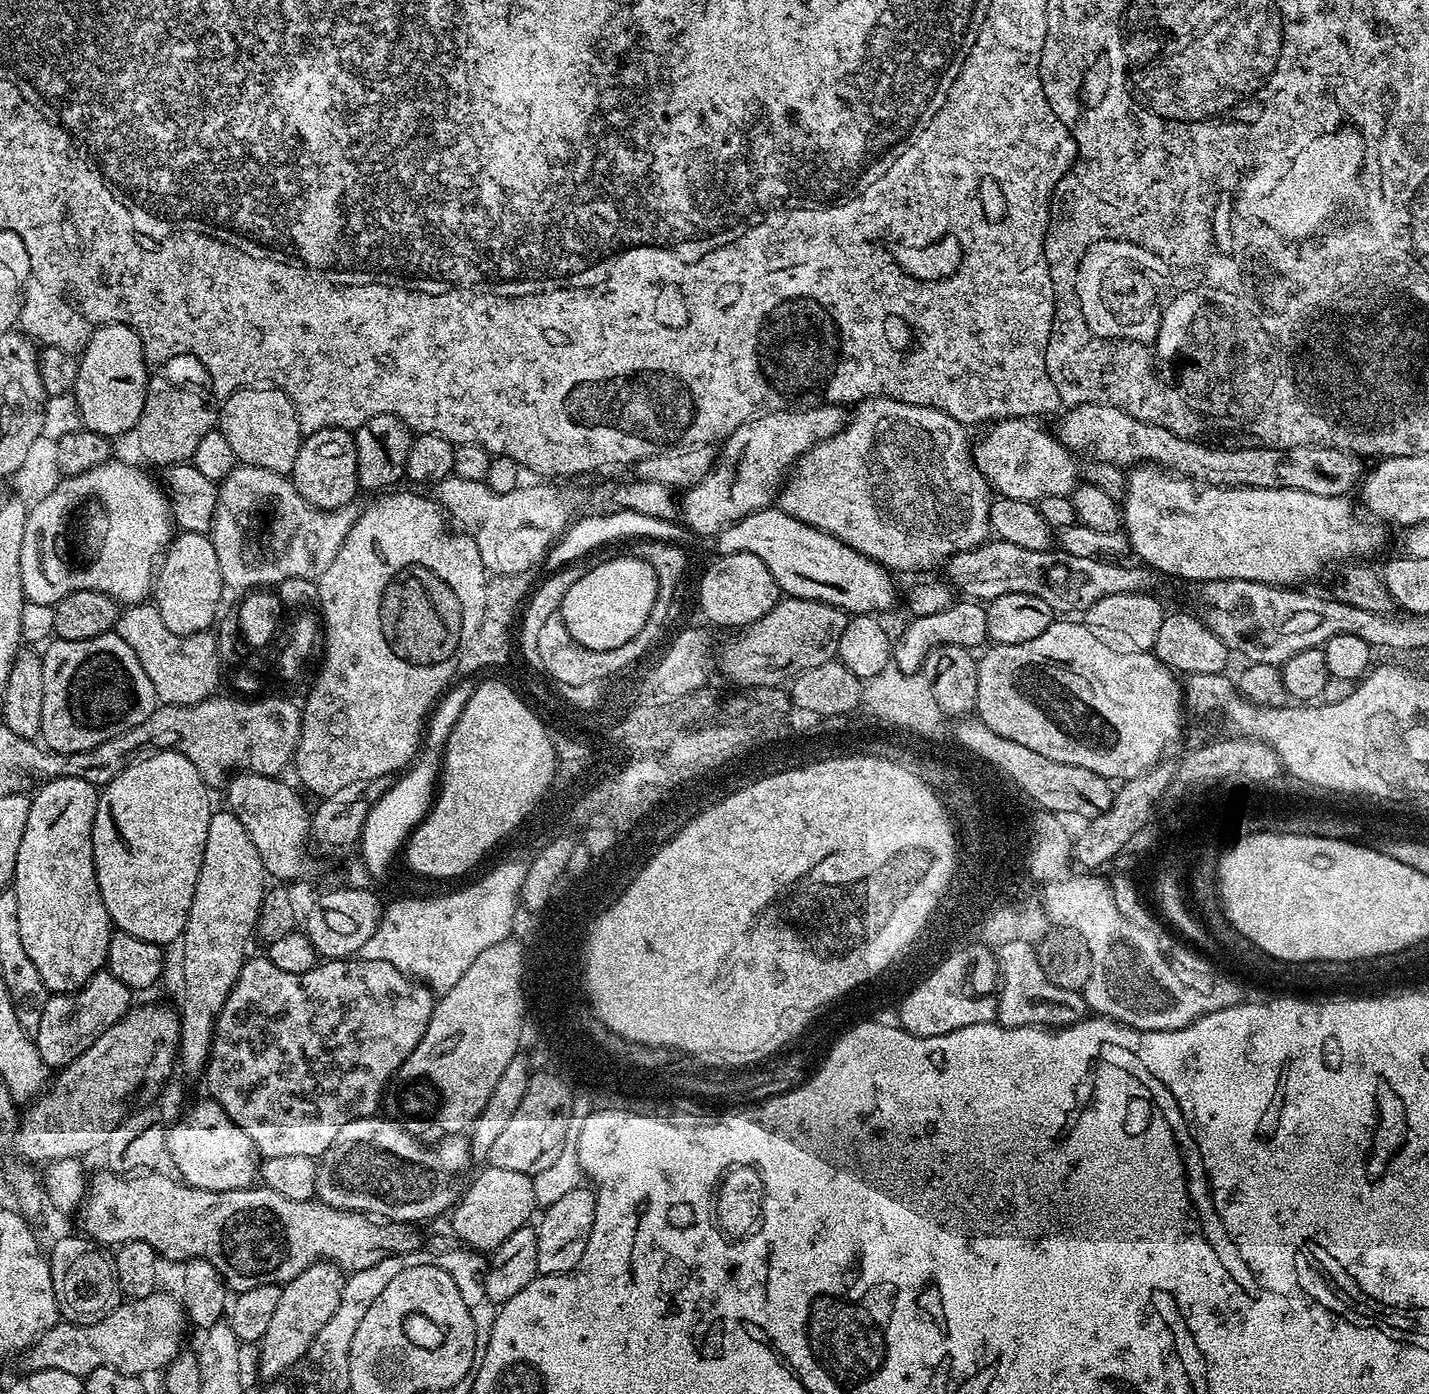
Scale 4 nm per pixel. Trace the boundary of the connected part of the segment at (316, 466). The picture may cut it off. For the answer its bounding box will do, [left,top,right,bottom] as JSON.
[290,428,358,512]

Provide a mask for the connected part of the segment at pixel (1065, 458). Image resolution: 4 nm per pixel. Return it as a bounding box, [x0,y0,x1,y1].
[973,417,1076,502]

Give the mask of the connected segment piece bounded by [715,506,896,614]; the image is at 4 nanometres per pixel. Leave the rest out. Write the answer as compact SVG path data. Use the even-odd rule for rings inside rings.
M778 506L759 508L736 518L716 536L717 557L754 554L770 570L785 597L813 600L842 609L849 614L881 614L896 600L893 573L883 564L856 552L841 540L798 522Z

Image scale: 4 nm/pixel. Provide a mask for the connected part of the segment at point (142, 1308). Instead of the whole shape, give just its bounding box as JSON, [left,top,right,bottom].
[23,1290,186,1378]

